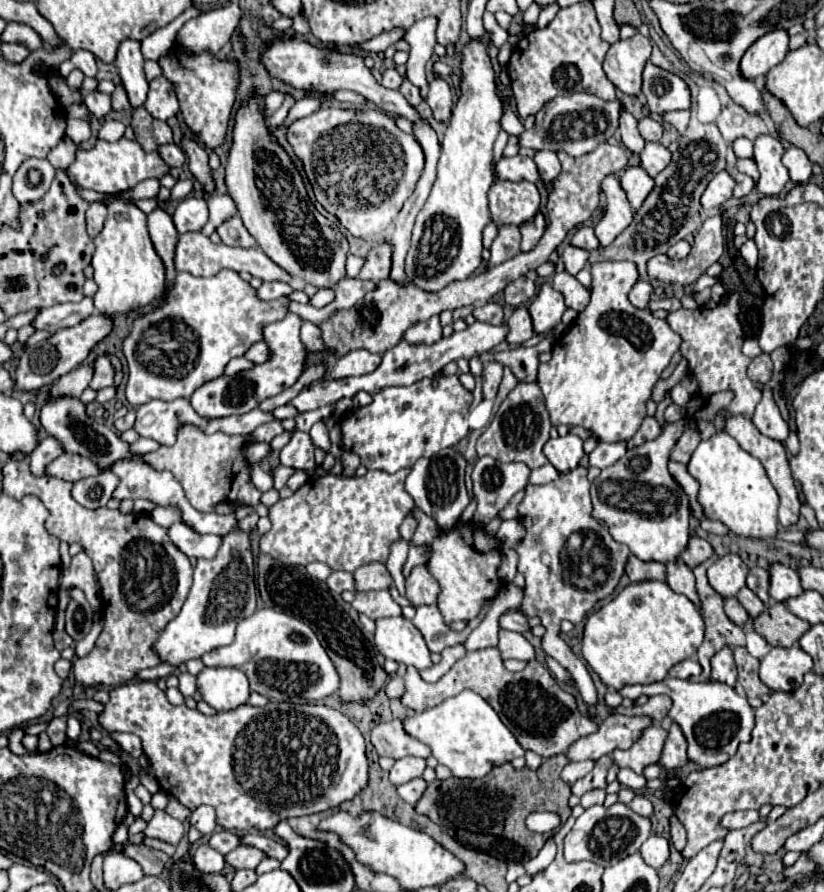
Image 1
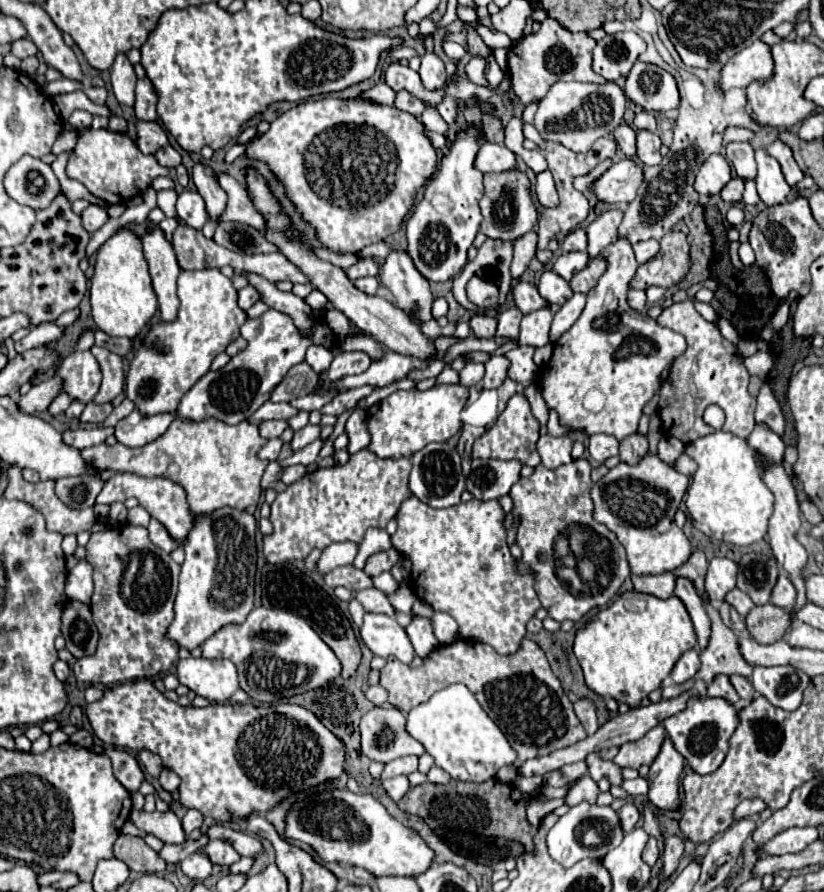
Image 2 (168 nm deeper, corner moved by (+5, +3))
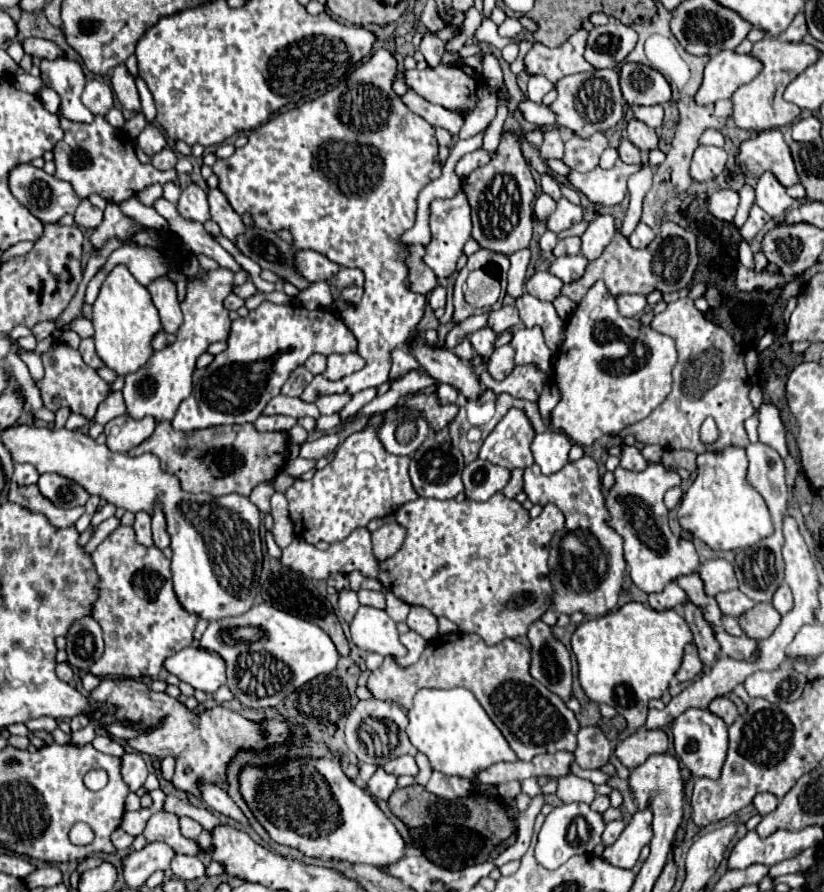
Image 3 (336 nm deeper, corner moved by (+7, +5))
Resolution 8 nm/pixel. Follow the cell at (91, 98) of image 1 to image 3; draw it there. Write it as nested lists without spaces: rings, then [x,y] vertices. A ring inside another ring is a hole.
[[[92,80],[92,84],[86,84],[84,88],[82,102],[94,116],[104,116],[114,104],[112,90],[102,80]]]

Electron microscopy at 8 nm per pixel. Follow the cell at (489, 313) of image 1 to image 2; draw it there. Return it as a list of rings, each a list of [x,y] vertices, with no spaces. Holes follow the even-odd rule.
[[[474,314],[470,318],[470,328],[474,332],[474,336],[482,336],[482,338],[490,338],[496,332],[496,318],[492,314]]]

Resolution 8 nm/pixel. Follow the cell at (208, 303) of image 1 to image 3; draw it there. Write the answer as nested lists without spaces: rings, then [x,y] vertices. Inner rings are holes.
[[[218,268],[208,274],[206,280],[194,280],[188,284],[186,300],[182,302],[184,324],[176,334],[176,342],[168,348],[154,352],[150,360],[134,374],[126,376],[126,414],[134,420],[152,416],[156,422],[172,420],[180,402],[192,392],[192,372],[196,358],[206,352],[208,344],[226,340],[230,330],[228,310],[224,308],[224,298],[232,292],[234,272],[228,268]]]

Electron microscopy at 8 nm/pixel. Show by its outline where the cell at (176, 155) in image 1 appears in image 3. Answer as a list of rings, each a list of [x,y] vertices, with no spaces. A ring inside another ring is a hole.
[[[164,148],[156,156],[152,156],[152,166],[158,170],[170,170],[176,166],[176,162],[178,162],[178,158],[176,158],[174,150],[170,150],[170,148]]]

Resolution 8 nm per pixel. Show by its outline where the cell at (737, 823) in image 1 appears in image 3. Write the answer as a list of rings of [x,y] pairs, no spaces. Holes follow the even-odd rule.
[[[762,792],[762,794],[758,794],[758,796],[754,798],[754,806],[758,808],[758,812],[760,812],[762,816],[770,814],[772,810],[776,810],[778,802],[780,802],[780,800],[778,800],[774,794],[770,794],[770,792]]]

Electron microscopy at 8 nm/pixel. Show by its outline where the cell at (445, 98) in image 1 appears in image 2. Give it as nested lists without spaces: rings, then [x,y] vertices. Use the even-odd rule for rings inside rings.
[[[428,52],[422,56],[422,66],[418,72],[420,72],[422,84],[426,86],[426,90],[444,88],[446,78],[448,78],[448,74],[444,70],[444,62],[434,52]]]

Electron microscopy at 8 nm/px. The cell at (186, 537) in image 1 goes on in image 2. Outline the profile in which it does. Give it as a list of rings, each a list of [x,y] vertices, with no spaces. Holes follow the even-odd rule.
[[[154,518],[150,520],[148,532],[150,532],[150,540],[152,540],[158,548],[162,548],[162,550],[166,550],[166,552],[172,552],[172,550],[176,550],[178,546],[184,546],[184,544],[186,544],[186,540],[174,542],[174,538],[170,538],[170,532],[168,532],[158,520],[154,520]]]

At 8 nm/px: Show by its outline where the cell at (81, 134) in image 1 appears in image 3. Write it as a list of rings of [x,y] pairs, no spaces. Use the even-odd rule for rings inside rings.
[[[70,58],[42,60],[40,70],[42,70],[40,78],[44,80],[44,86],[52,88],[60,96],[58,116],[72,122],[90,124],[94,120],[94,114],[80,102],[80,96],[86,84],[80,64]]]

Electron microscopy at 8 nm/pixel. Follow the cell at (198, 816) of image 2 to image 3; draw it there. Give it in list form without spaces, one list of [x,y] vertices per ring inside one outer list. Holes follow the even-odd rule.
[[[180,818],[180,832],[182,832],[186,838],[196,840],[196,838],[200,836],[202,828],[200,828],[200,824],[198,824],[196,820],[192,820],[192,818]]]

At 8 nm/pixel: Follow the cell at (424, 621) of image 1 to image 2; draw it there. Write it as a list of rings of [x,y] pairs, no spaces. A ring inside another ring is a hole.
[[[414,616],[412,622],[406,626],[408,638],[416,650],[418,656],[426,656],[430,654],[430,650],[434,650],[434,646],[440,646],[440,642],[434,636],[434,628],[432,628],[432,620],[424,618],[424,616]]]

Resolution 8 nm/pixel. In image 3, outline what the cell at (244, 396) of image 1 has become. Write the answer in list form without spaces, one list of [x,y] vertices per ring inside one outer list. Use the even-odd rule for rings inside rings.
[[[268,300],[262,302],[256,310],[250,310],[248,316],[232,322],[226,344],[228,344],[228,348],[224,352],[220,352],[218,356],[214,356],[212,364],[194,372],[194,390],[180,404],[178,414],[172,420],[172,426],[176,430],[190,432],[190,430],[210,428],[210,426],[218,426],[218,424],[254,422],[262,414],[268,400],[280,394],[280,388],[284,386],[284,382],[288,380],[292,370],[296,366],[302,366],[312,354],[322,354],[322,356],[346,354],[346,352],[354,352],[358,348],[356,336],[348,330],[348,326],[334,312],[328,312],[328,310],[310,312],[296,304],[274,304]]]

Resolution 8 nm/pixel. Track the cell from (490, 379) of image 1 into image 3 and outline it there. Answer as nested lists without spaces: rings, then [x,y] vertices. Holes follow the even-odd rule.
[[[506,344],[506,346],[496,348],[494,354],[490,356],[490,362],[488,362],[488,372],[492,374],[492,378],[504,380],[512,370],[514,370],[512,344]]]

